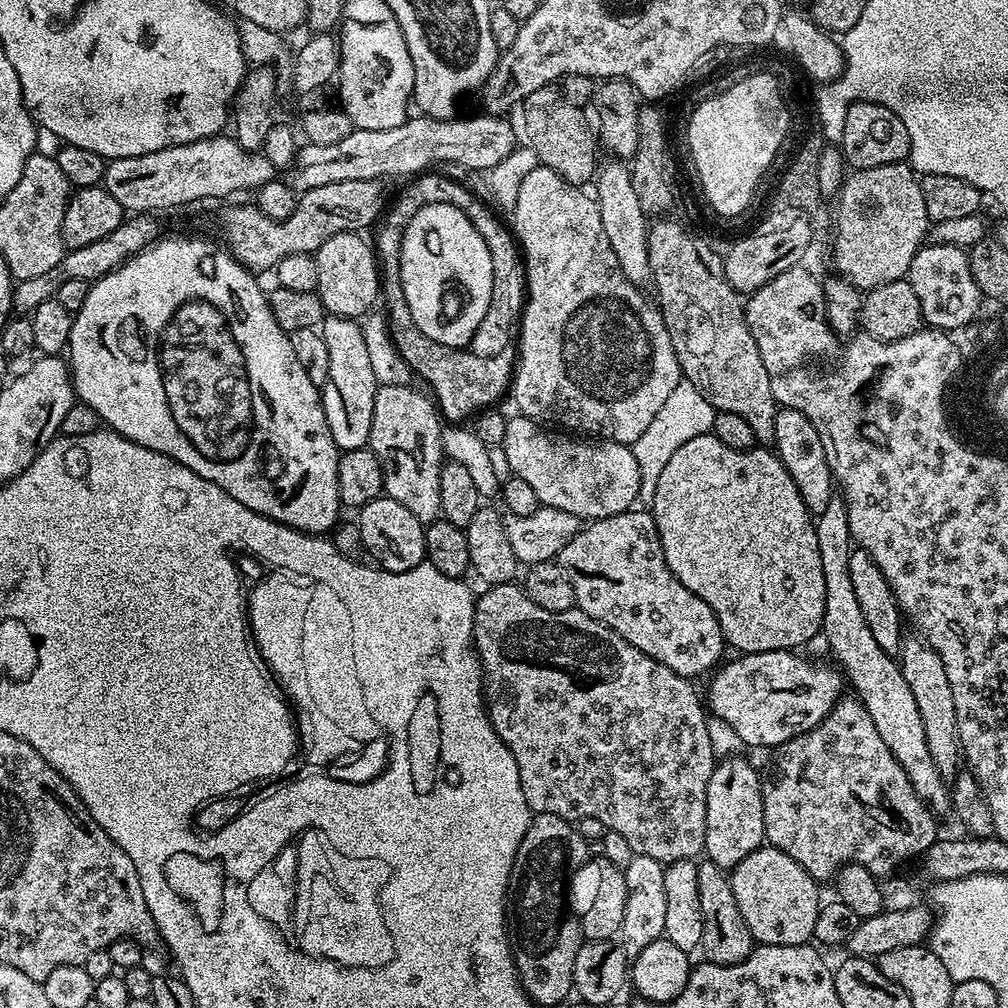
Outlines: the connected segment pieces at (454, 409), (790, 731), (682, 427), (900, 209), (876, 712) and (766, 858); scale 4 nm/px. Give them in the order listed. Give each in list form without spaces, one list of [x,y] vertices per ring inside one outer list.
[[[414,176],[393,200],[388,209],[381,213],[376,221],[372,234],[373,251],[377,257],[377,267],[381,273],[381,299],[384,300],[384,317],[388,323],[391,340],[402,355],[409,371],[420,376],[433,390],[437,407],[441,415],[450,422],[462,422],[469,416],[495,405],[503,393],[507,393],[515,371],[516,352],[513,347],[493,358],[482,358],[469,349],[458,349],[442,346],[440,342],[428,339],[422,330],[414,324],[410,306],[407,305],[406,294],[402,291],[401,282],[401,234],[404,233],[410,218],[424,206],[440,205],[438,200],[428,200],[422,196],[422,177]]]
[[[792,650],[787,652],[746,652],[735,658],[737,660],[730,661],[728,665],[725,663],[711,677],[713,680],[712,685],[708,688],[708,696],[706,692],[706,708],[711,715],[728,722],[731,729],[738,734],[742,744],[748,748],[750,746],[775,750],[790,738],[818,726],[822,722],[822,718],[826,718],[832,707],[842,698],[843,692],[840,691],[846,688],[845,677],[831,663],[828,663],[829,665],[811,664],[810,661],[803,660],[800,654]]]
[[[681,379],[678,386],[674,386],[666,397],[666,402],[654,414],[650,426],[646,426],[642,438],[638,438],[630,445],[635,461],[638,462],[638,474],[640,475],[640,489],[636,495],[636,504],[641,509],[651,509],[654,502],[654,490],[658,490],[658,478],[665,468],[666,462],[674,458],[674,450],[686,446],[690,438],[706,436],[712,432],[717,409],[712,407],[709,400],[701,394],[689,380]]]
[[[904,162],[862,168],[845,179],[835,200],[832,264],[837,273],[861,290],[905,279],[914,254],[930,232],[917,173]]]
[[[834,494],[830,498],[830,506],[826,506],[822,514],[814,517],[814,523],[818,534],[818,554],[822,558],[822,574],[826,574],[822,640],[828,643],[833,656],[831,659],[842,669],[850,688],[857,692],[853,693],[870,714],[882,742],[890,746],[890,754],[894,754],[902,770],[906,770],[906,778],[910,778],[910,784],[914,786],[918,798],[922,798],[933,813],[947,813],[950,808],[950,792],[946,782],[938,774],[934,760],[930,758],[926,734],[922,731],[922,718],[919,717],[918,706],[914,703],[914,693],[910,686],[906,686],[906,678],[902,678],[899,663],[884,652],[878,642],[874,642],[874,634],[870,634],[870,626],[866,626],[866,618],[862,618],[862,609],[858,607],[858,597],[854,595],[848,565],[852,535],[843,495]]]
[[[761,846],[743,858],[735,868],[731,869],[732,893],[734,902],[738,902],[738,910],[742,910],[742,918],[746,918],[746,926],[750,926],[750,934],[757,945],[798,946],[812,940],[814,922],[818,919],[818,910],[822,903],[821,885],[790,854],[782,854],[782,850],[771,846]]]

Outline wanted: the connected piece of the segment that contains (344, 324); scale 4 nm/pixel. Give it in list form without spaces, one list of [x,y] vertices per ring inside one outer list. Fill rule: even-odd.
[[[325,315],[322,325],[324,341],[330,350],[330,374],[322,385],[322,399],[326,422],[330,426],[330,434],[341,453],[365,447],[370,438],[370,426],[374,422],[374,398],[378,381],[370,366],[370,357],[366,355],[366,338],[362,338],[362,327],[356,320],[347,320],[344,316]]]

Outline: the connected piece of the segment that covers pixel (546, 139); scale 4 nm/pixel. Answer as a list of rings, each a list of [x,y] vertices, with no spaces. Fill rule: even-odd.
[[[547,84],[542,86],[542,90],[534,90],[534,94],[530,94],[522,102],[524,108],[524,132],[522,128],[522,136],[528,139],[528,144],[532,147],[532,152],[537,156],[539,163],[543,167],[554,170],[554,174],[558,174],[566,182],[577,186],[584,186],[595,177],[598,171],[598,163],[596,164],[596,148],[598,152],[598,144],[588,133],[588,124],[590,128],[590,120],[586,115],[585,109],[574,106],[574,102],[570,102],[564,97],[563,91],[556,84]]]

